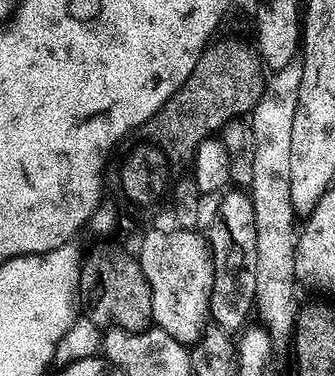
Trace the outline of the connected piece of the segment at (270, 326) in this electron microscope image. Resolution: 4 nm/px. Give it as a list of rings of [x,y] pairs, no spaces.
[[[295,58],[265,79],[262,98],[252,107],[254,176],[247,187],[254,206],[254,230],[258,234],[258,274],[254,312],[272,340],[273,349],[287,349],[296,328],[297,278],[294,270],[298,217],[290,202],[290,138],[294,134],[294,110],[298,110],[298,86],[302,86],[302,59]]]

